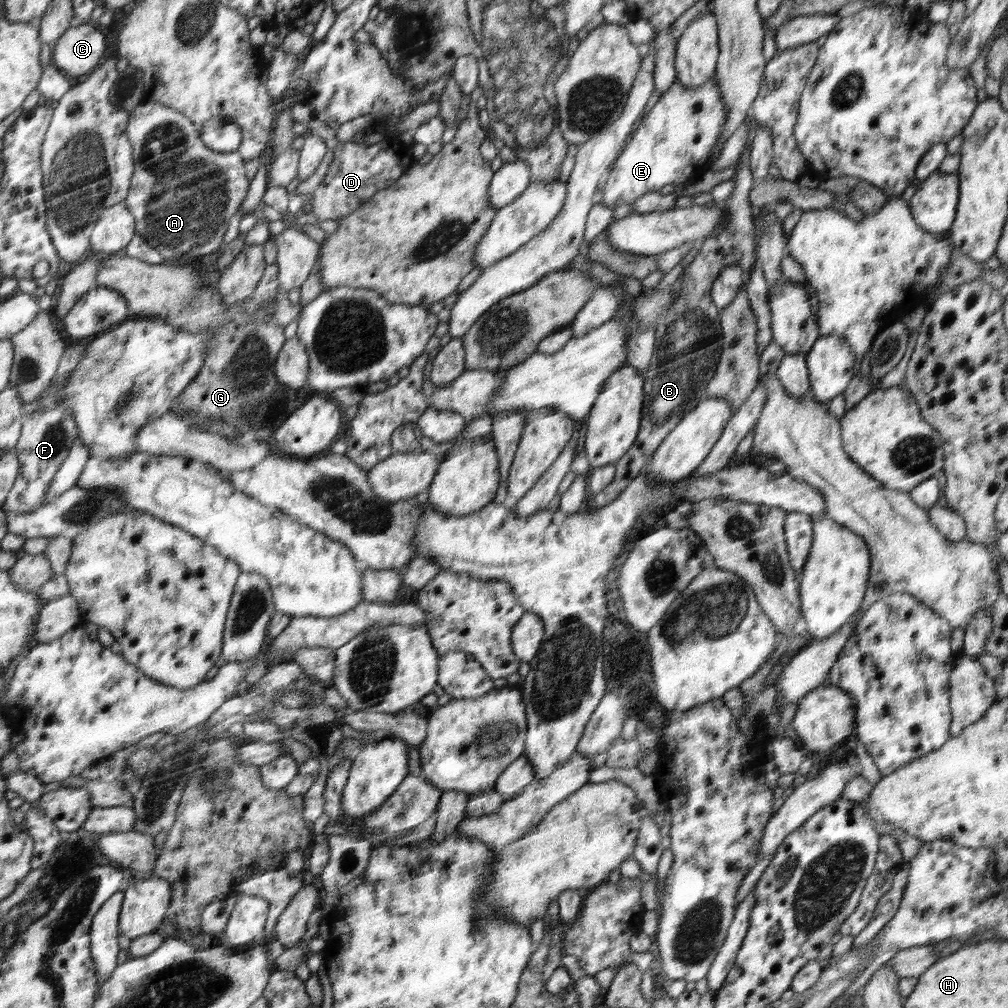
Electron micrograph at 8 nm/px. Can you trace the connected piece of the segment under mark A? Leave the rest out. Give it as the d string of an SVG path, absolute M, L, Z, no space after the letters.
M146 100L132 113L129 135L135 148L137 172L126 203L137 218L137 233L165 255L167 263L212 255L222 242L230 218L244 203L248 192L250 180L244 176L241 154L237 150L224 153L212 150L201 141L200 128L196 128L185 114L152 100Z

